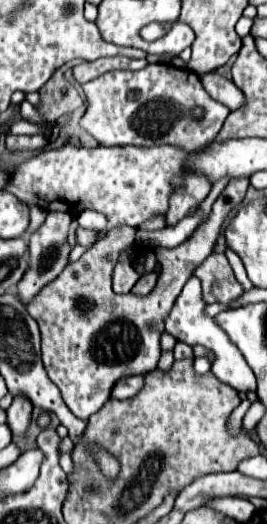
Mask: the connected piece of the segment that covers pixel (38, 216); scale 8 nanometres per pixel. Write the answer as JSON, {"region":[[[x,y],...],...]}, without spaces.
{"region":[[[31,207],[31,227],[27,229],[27,233],[25,233],[25,237],[29,237],[33,231],[37,231],[37,227],[45,221],[45,215],[47,213],[43,213],[41,209],[37,209],[37,207]]]}

